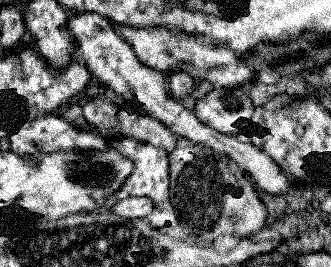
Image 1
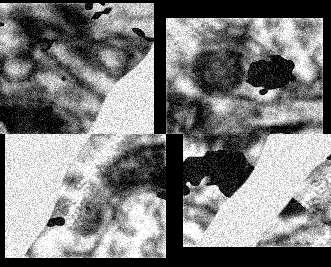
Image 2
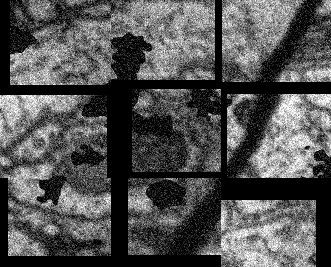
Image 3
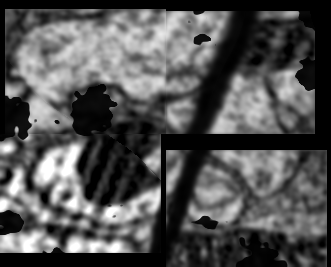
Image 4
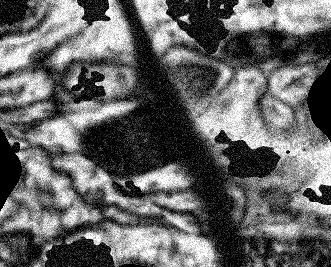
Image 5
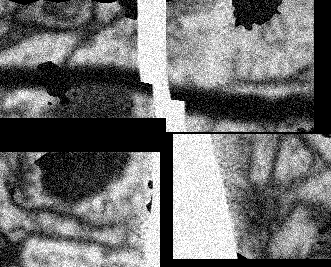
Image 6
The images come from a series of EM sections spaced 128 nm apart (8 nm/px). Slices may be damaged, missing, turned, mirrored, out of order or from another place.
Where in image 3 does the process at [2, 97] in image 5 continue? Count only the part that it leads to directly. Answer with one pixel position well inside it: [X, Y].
[39, 145]

